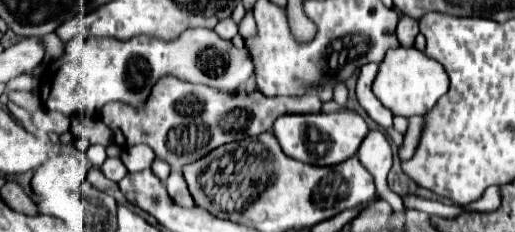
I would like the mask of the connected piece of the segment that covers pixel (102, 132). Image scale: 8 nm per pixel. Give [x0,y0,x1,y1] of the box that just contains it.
[71,116,113,146]

